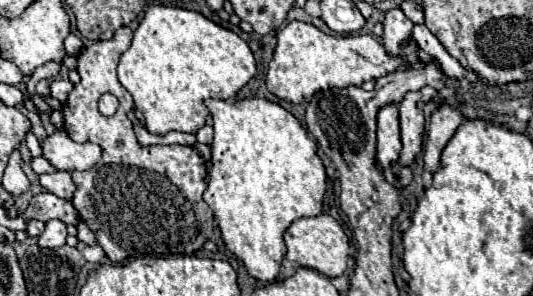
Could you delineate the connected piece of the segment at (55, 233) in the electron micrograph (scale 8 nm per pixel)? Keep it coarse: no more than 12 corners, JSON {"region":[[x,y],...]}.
{"region":[[48,220],[38,236],[42,248],[60,248],[66,244],[66,224]]}

